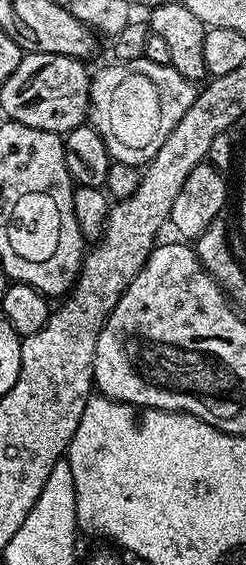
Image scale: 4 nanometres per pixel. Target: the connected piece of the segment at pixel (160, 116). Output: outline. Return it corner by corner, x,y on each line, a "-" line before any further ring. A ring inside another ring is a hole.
143,56
111,65
91,75
87,121
102,136
112,162
140,168
166,144
166,136
186,116
186,108
194,104
198,90
174,67
159,66

